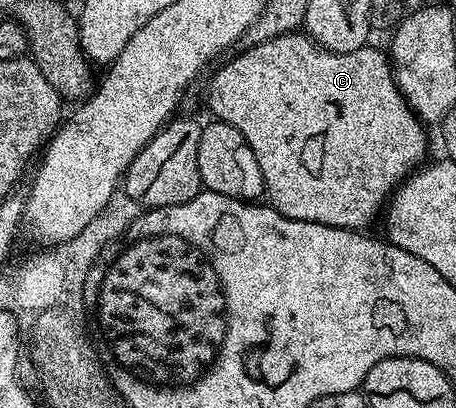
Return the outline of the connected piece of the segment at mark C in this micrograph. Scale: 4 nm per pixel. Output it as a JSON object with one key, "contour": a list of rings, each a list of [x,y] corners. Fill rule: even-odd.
{"contour":[[[304,31],[288,32],[262,44],[249,44],[246,52],[238,56],[230,55],[225,65],[209,80],[209,108],[216,119],[223,124],[235,126],[247,138],[251,150],[255,154],[255,162],[259,162],[261,183],[264,191],[269,192],[268,203],[292,220],[310,220],[312,224],[326,224],[332,228],[364,229],[377,216],[377,211],[386,207],[395,189],[406,176],[410,175],[426,159],[425,128],[416,112],[397,89],[397,81],[393,78],[391,60],[384,51],[366,46],[354,52],[327,52],[316,40]]]}

